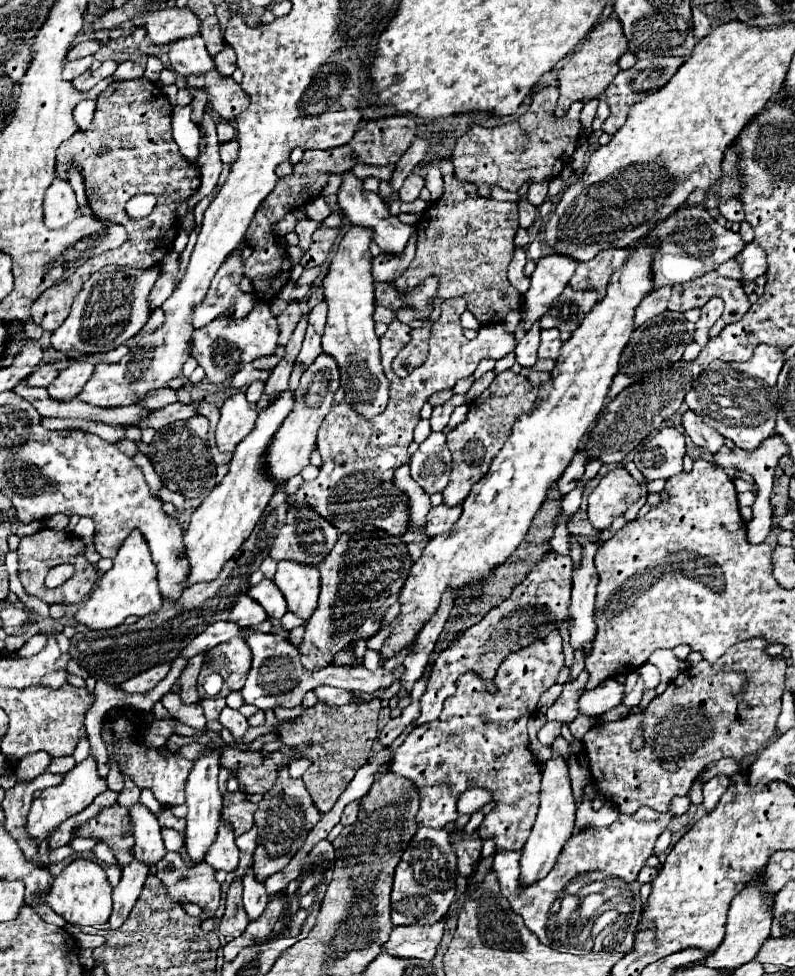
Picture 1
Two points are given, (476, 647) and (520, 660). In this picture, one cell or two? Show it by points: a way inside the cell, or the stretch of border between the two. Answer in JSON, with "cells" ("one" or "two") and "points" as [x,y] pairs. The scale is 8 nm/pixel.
{"cells":"two","points":[[494,681],[495,673],[499,665],[502,664],[503,659],[538,639]]}

